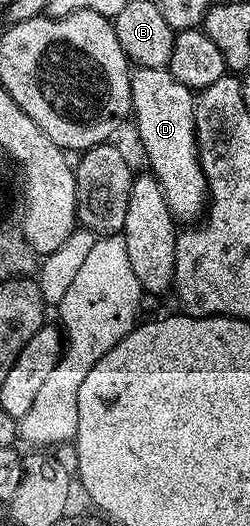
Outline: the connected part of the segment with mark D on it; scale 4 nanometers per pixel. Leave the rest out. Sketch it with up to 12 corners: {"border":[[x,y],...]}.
{"border":[[168,69],[131,71],[131,108],[169,212],[208,197],[193,91]]}

